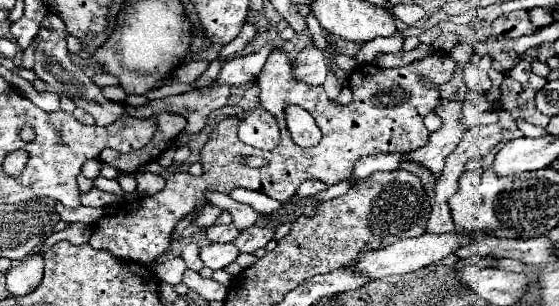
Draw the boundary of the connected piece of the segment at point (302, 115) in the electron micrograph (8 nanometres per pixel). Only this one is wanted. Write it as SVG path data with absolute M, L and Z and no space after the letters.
M290 105L290 109L286 109L286 121L288 121L288 129L290 129L296 145L300 145L304 149L318 145L322 133L320 133L316 121L310 117L310 113L306 113L302 107Z

